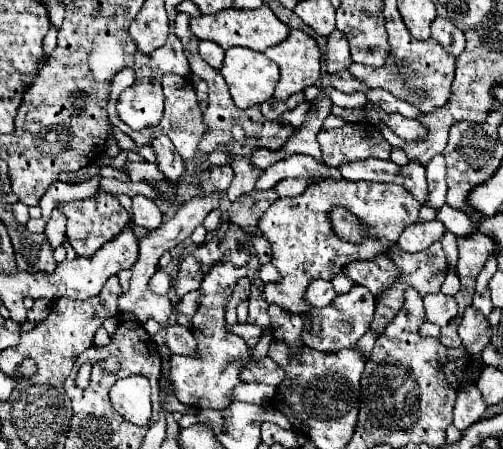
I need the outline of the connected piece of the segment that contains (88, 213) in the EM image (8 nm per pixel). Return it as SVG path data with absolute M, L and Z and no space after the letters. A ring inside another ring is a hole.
M97 193L91 199L59 203L57 205L67 215L67 239L79 257L91 257L103 243L111 241L129 223L129 213L123 209L119 199L109 193Z

